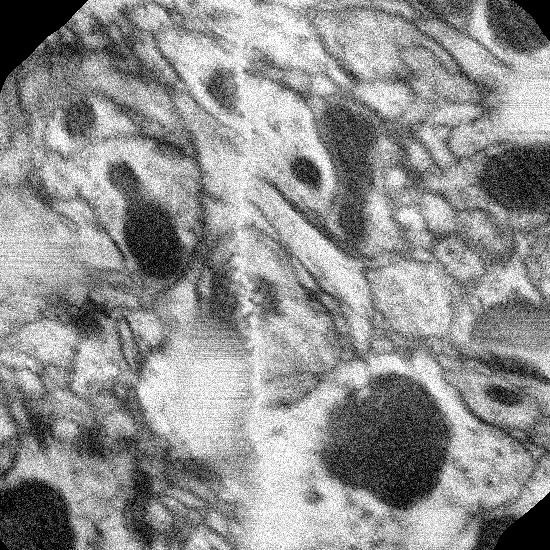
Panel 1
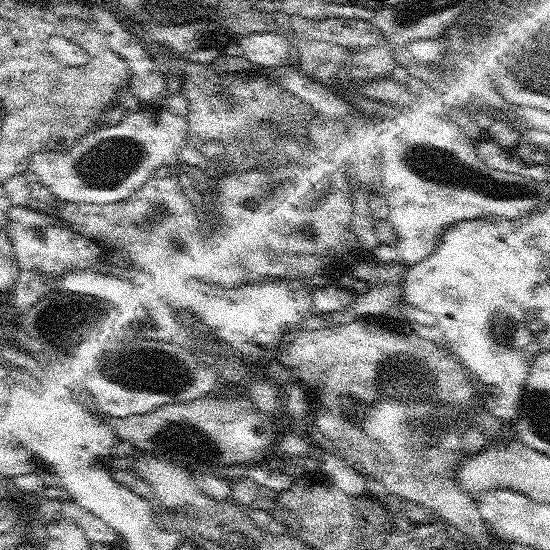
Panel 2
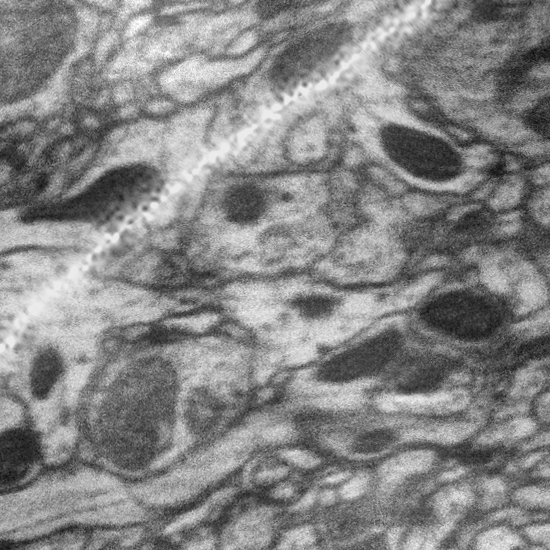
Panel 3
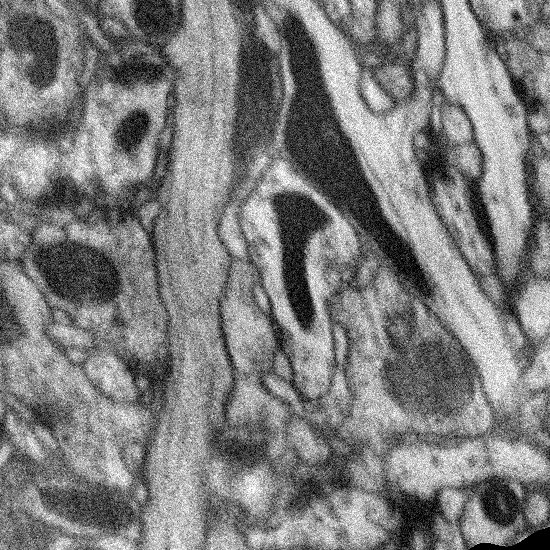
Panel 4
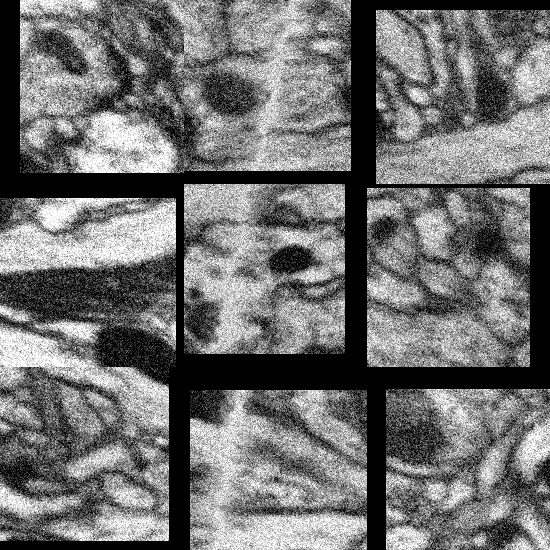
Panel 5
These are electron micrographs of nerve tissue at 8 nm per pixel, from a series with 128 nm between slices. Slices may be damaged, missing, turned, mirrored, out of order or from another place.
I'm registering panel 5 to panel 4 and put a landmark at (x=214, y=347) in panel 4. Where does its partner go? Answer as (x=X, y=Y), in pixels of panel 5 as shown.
(x=336, y=164)

